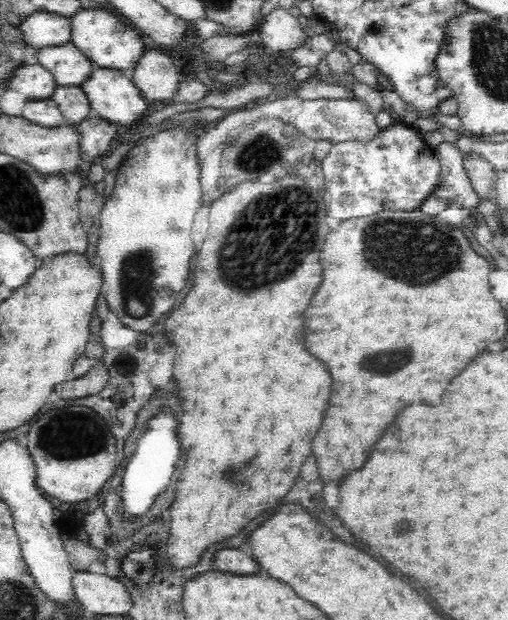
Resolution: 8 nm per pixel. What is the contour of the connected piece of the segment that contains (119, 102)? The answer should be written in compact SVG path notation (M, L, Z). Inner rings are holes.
M98 67L94 69L92 77L86 79L85 85L81 88L90 100L93 113L114 125L130 128L139 124L151 112L151 105L132 81L132 73Z

